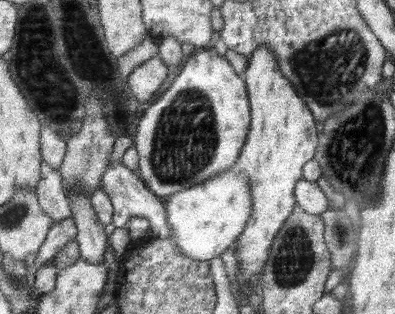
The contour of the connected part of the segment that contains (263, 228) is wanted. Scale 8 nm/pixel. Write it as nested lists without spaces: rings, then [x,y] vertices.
[[[261,46],[253,52],[251,59],[248,61],[248,69],[244,80],[248,86],[248,96],[252,105],[252,124],[246,146],[242,149],[235,169],[252,187],[253,213],[245,226],[245,231],[237,241],[236,255],[238,254],[237,265],[241,268],[239,272],[243,273],[246,278],[257,279],[263,272],[269,246],[275,234],[280,231],[281,225],[295,208],[295,185],[303,176],[304,164],[315,155],[319,133],[315,130],[315,119],[313,119],[307,103],[296,93],[288,78],[280,73],[280,67],[269,48]]]

